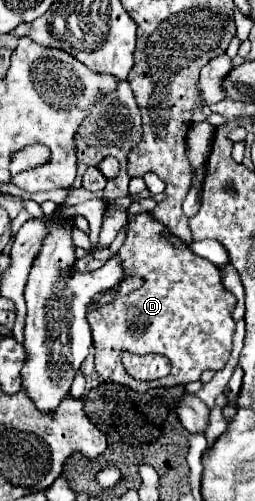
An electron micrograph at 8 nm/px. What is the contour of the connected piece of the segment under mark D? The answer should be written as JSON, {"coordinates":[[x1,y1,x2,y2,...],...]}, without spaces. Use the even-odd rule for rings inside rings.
{"coordinates":[[150,213,128,215,126,225,128,231,118,249,118,257,124,265,124,277,140,277,142,287,128,295,116,295,118,285,114,285,92,299,88,323,92,327,96,349,96,373,106,383,120,383,128,389,148,391,198,381,206,369,222,369,232,351,232,335,236,329,232,309,236,307,236,297,224,289,220,269,194,255,188,245,174,237],[138,339,140,355,160,353,170,359,172,371,168,377,144,383,126,373,120,353,136,351]]}

